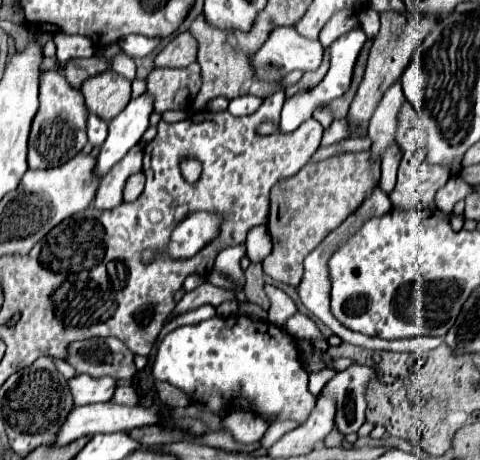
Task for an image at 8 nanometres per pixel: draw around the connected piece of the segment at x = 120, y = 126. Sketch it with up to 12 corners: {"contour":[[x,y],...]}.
{"contour":[[136,97],[108,123],[98,175],[108,173],[150,125],[154,99]]}

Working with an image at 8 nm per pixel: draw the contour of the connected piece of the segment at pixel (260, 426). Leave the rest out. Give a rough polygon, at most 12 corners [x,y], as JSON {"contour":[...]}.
{"contour":[[232,411],[224,429],[240,443],[256,443],[268,423],[258,413]]}

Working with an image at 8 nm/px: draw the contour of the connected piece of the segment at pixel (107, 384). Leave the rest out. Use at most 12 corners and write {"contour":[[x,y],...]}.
{"contour":[[76,375],[68,381],[76,405],[110,401],[112,377]]}

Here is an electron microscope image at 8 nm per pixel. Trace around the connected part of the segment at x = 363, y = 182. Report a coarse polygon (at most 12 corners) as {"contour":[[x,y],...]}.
{"contour":[[368,151],[306,163],[270,191],[274,281],[366,201]]}

